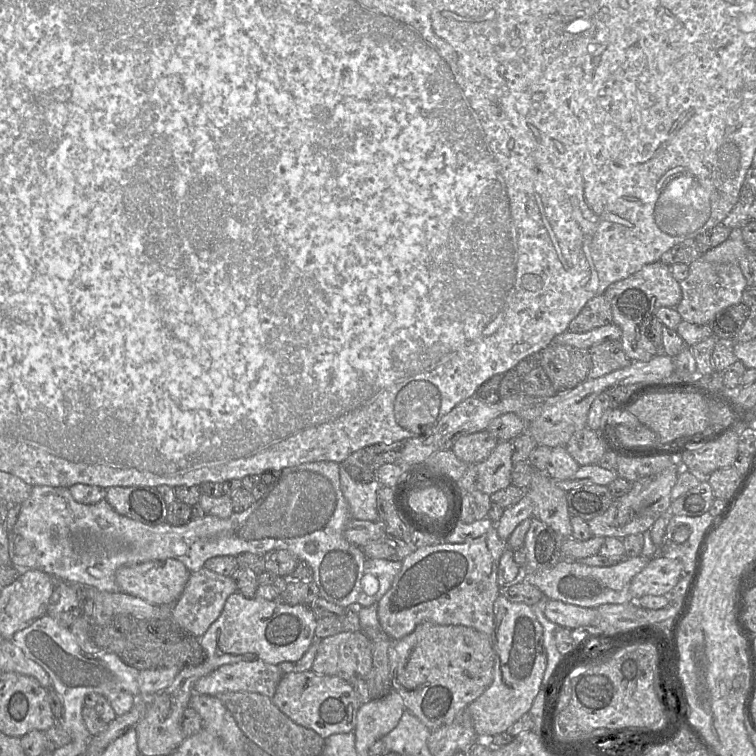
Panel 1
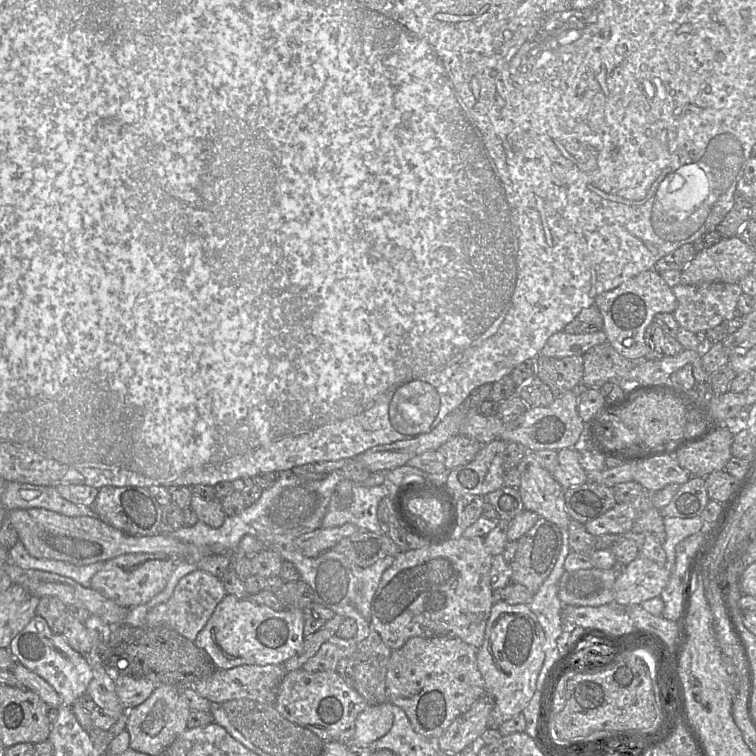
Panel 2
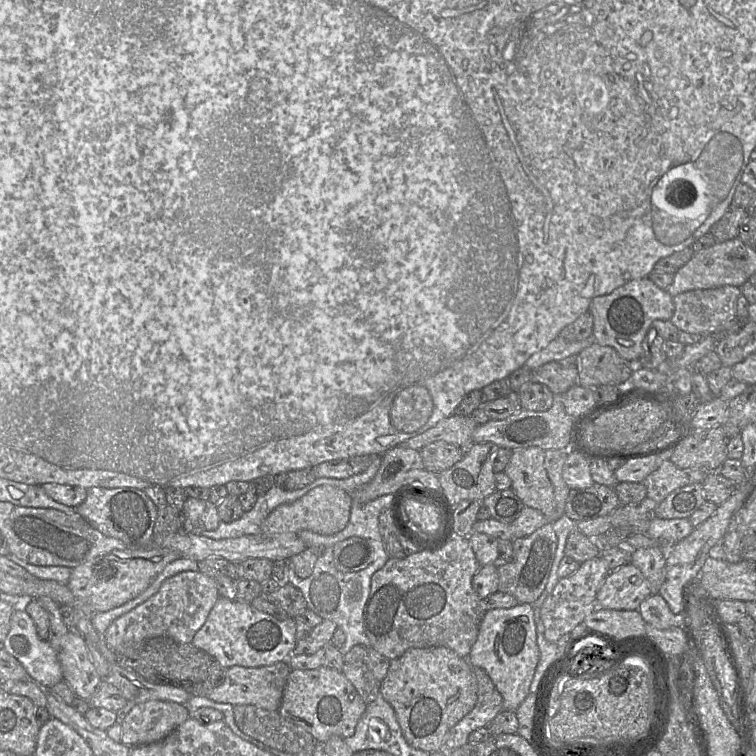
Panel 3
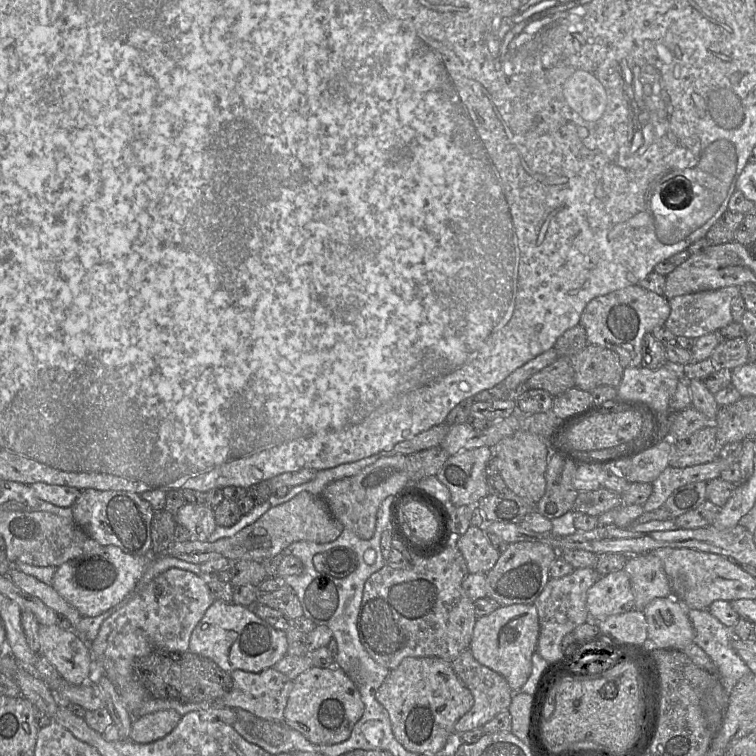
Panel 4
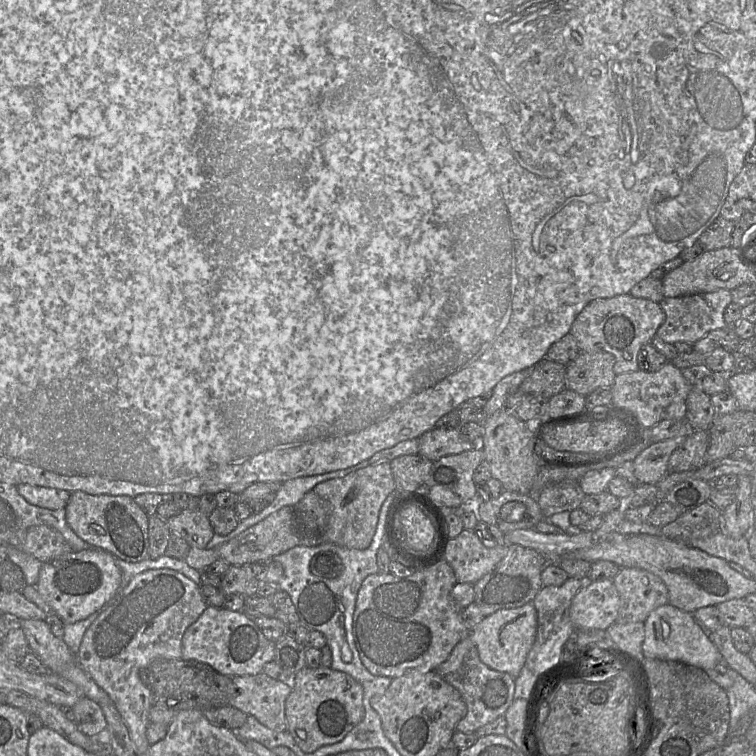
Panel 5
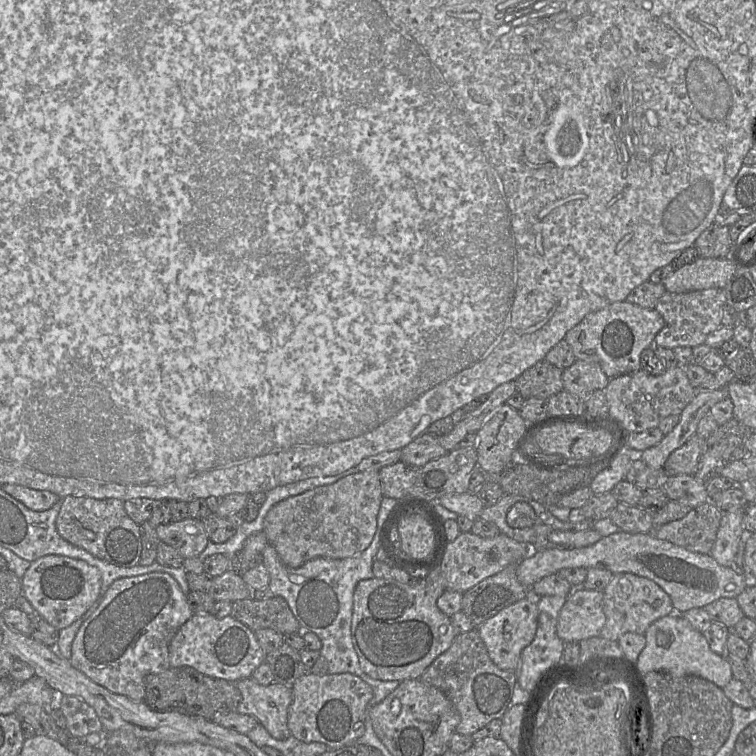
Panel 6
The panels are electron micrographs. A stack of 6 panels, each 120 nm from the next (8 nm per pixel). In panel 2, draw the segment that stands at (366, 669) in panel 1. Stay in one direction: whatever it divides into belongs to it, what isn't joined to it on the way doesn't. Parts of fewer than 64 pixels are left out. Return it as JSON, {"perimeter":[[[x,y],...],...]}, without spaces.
{"perimeter":[[[333,635],[301,668],[308,672],[335,670],[340,659],[351,657],[357,644],[354,638],[342,639]]]}

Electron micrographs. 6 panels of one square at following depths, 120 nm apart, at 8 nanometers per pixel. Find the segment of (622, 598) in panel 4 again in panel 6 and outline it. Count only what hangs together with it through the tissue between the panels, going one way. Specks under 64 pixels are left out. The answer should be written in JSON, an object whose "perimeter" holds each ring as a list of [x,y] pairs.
{"perimeter":[[[575,588],[560,610],[557,635],[565,643],[580,642],[600,636],[605,622],[603,592]]]}

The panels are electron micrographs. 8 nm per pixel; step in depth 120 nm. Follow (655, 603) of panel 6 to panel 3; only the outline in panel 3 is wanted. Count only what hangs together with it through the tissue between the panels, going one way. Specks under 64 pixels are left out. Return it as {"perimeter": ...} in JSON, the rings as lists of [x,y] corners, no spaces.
{"perimeter":[[[658,546],[641,548],[632,554],[631,564],[637,567],[652,586],[652,594],[658,594],[665,581],[666,559]]]}

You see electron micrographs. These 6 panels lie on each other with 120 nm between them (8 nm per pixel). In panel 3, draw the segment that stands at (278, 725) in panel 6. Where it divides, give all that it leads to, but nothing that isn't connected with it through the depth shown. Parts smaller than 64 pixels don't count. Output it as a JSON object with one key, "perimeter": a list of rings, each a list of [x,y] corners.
{"perimeter":[[[286,661],[260,667],[232,666],[226,669],[224,682],[212,690],[207,698],[218,703],[254,705],[268,711],[278,711],[290,671]]]}

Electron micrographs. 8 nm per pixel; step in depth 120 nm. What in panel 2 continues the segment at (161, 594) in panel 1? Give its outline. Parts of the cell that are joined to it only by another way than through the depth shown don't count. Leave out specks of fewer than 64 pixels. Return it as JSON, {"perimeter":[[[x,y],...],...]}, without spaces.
{"perimeter":[[[165,553],[123,554],[105,561],[92,577],[90,587],[120,606],[138,606],[147,603],[165,588],[176,560],[179,559],[173,559]]]}

